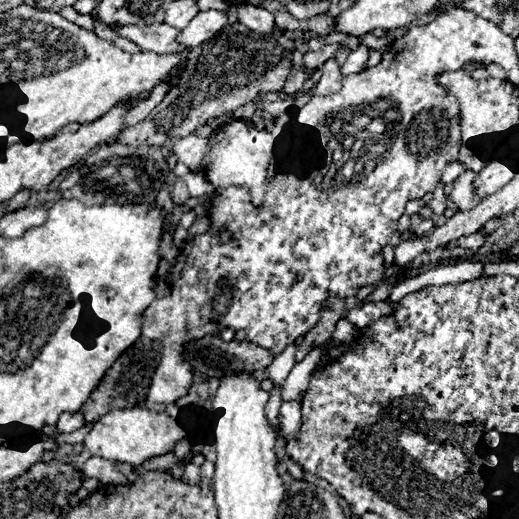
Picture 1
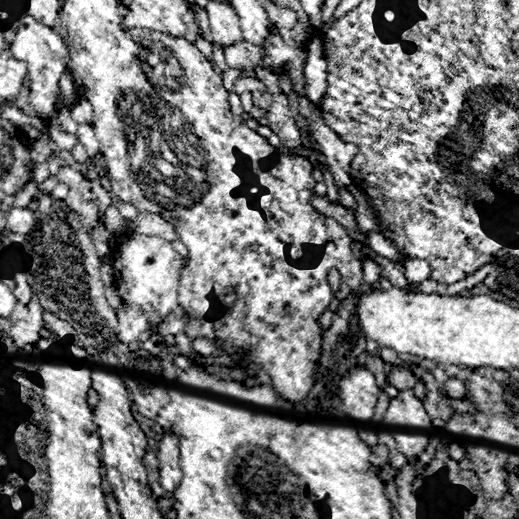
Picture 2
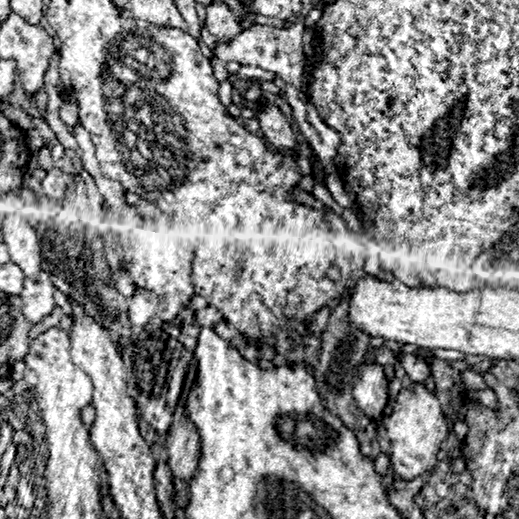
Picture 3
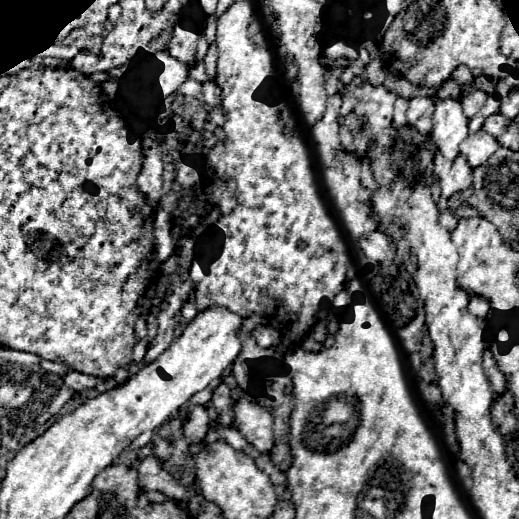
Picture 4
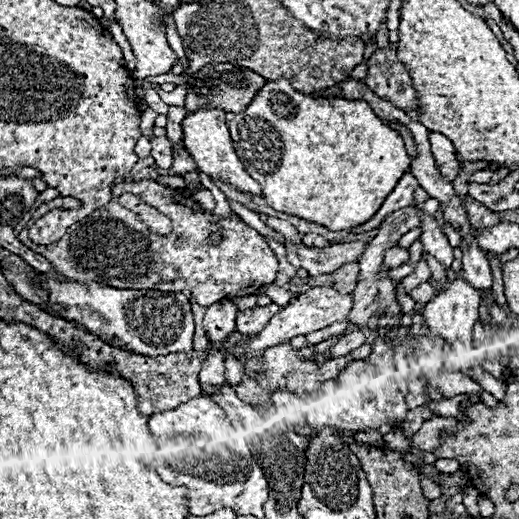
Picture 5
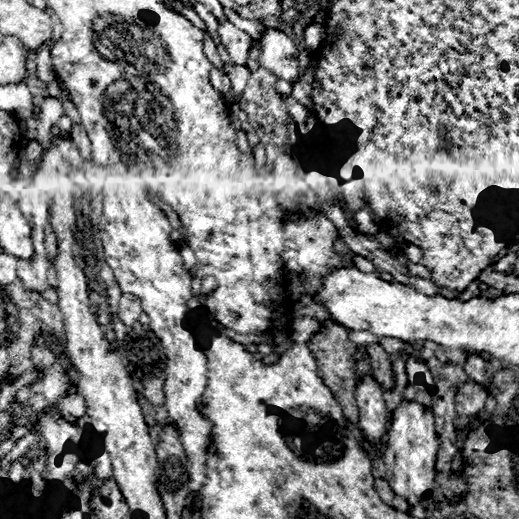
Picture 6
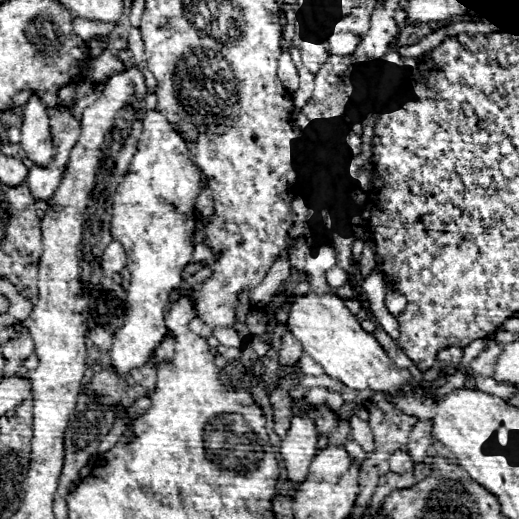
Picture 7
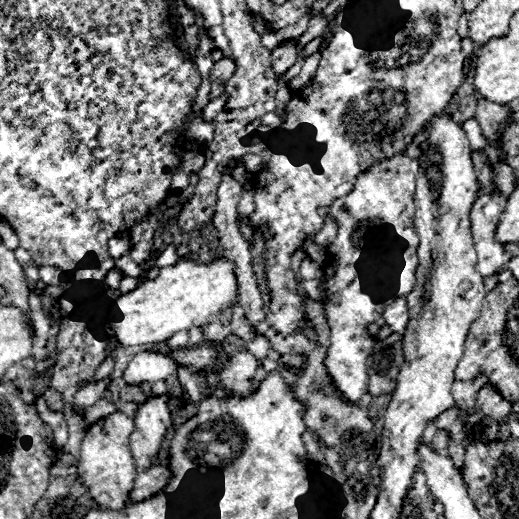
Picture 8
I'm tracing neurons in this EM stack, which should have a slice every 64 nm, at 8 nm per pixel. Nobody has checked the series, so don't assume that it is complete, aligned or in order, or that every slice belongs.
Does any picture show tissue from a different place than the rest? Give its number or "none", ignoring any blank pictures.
5

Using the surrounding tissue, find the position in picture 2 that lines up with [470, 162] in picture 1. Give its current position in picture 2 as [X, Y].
[203, 37]

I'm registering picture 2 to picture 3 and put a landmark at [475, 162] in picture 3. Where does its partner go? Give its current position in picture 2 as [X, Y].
[498, 171]

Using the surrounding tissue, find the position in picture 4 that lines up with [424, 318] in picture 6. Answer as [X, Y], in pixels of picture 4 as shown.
[164, 389]

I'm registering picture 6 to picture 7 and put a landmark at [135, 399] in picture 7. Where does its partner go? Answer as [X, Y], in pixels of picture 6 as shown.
[206, 428]

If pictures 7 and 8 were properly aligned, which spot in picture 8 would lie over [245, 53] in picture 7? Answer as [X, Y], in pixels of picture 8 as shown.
[348, 73]

